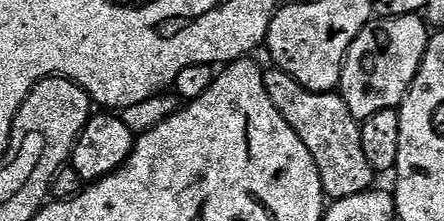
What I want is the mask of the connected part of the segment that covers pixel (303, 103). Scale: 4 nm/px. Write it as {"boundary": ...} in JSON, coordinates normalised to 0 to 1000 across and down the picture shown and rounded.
{"boundary":[[[608,303],[597,317],[595,394],[604,394],[604,434],[613,466],[622,466],[622,502],[640,520],[640,557],[676,611],[685,665],[703,701],[712,756],[721,774],[725,869],[745,914],[764,910],[793,882],[822,873],[845,833],[842,760],[829,738],[820,701],[820,665],[811,665],[809,534],[784,502],[784,466],[759,416],[696,421],[685,389],[667,376],[658,339],[637,312]]]}

